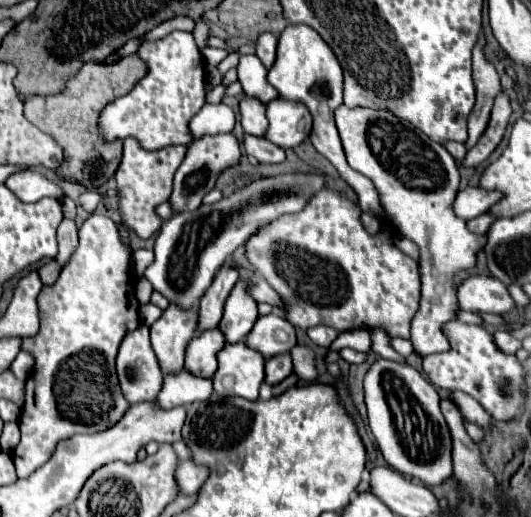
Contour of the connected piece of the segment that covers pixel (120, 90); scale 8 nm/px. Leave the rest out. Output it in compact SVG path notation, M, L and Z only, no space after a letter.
M138 53L122 57L122 61L114 65L84 63L78 75L66 83L62 93L48 97L32 95L24 101L26 119L46 135L54 137L54 141L58 141L64 149L64 161L58 167L58 175L68 181L78 181L86 187L100 187L116 173L122 159L122 141L104 143L102 135L98 133L98 115L106 103L130 93L142 75L146 75L146 63L138 59Z

